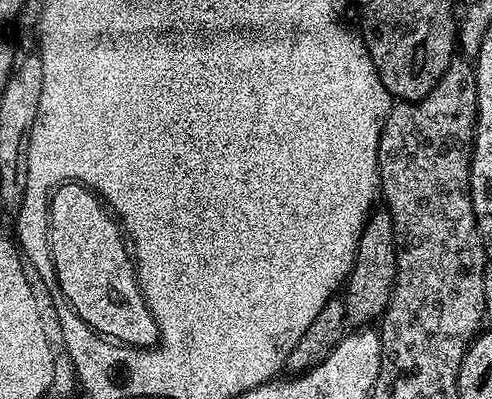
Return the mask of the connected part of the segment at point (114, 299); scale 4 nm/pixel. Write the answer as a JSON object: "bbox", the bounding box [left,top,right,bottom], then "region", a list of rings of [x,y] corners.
{"bbox":[47,183,159,347],"region":[[[60,183],[58,187],[52,190],[47,204],[47,244],[51,247],[50,266],[55,266],[53,278],[58,281],[59,288],[63,291],[63,297],[68,305],[77,313],[77,317],[81,317],[81,321],[85,321],[85,325],[92,327],[98,335],[102,335],[104,339],[109,339],[117,343],[123,344],[124,347],[154,347],[159,342],[159,326],[157,321],[153,321],[153,313],[149,309],[149,305],[145,301],[145,297],[139,288],[139,282],[135,276],[135,264],[133,262],[132,252],[129,250],[128,240],[125,238],[124,232],[121,230],[120,224],[117,222],[116,216],[112,214],[106,203],[91,190],[81,183]]]}

